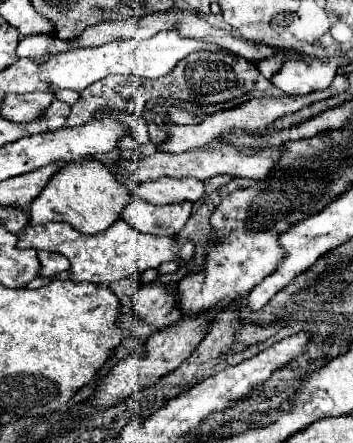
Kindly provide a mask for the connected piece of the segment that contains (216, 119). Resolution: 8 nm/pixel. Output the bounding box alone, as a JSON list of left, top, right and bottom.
[156,96,292,154]

